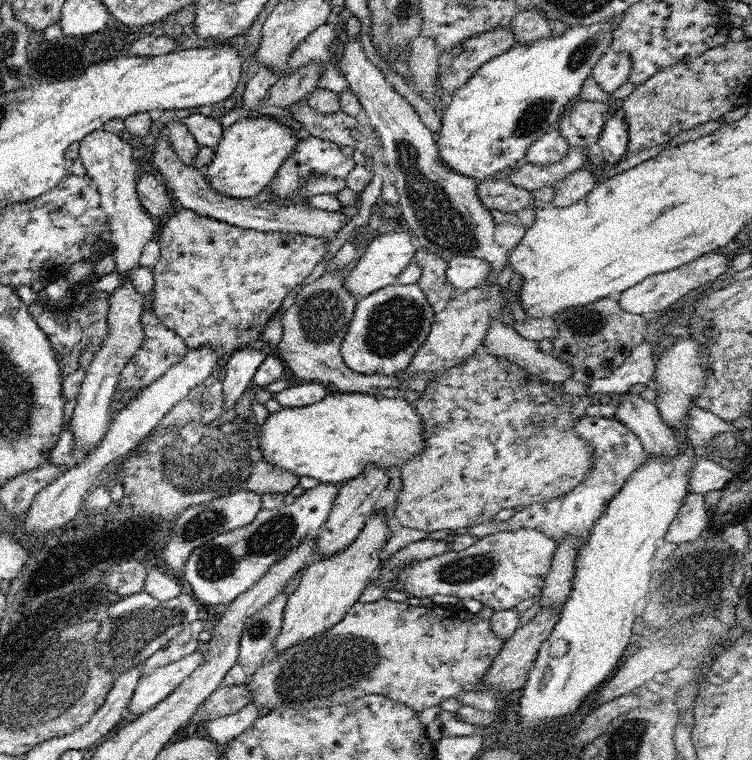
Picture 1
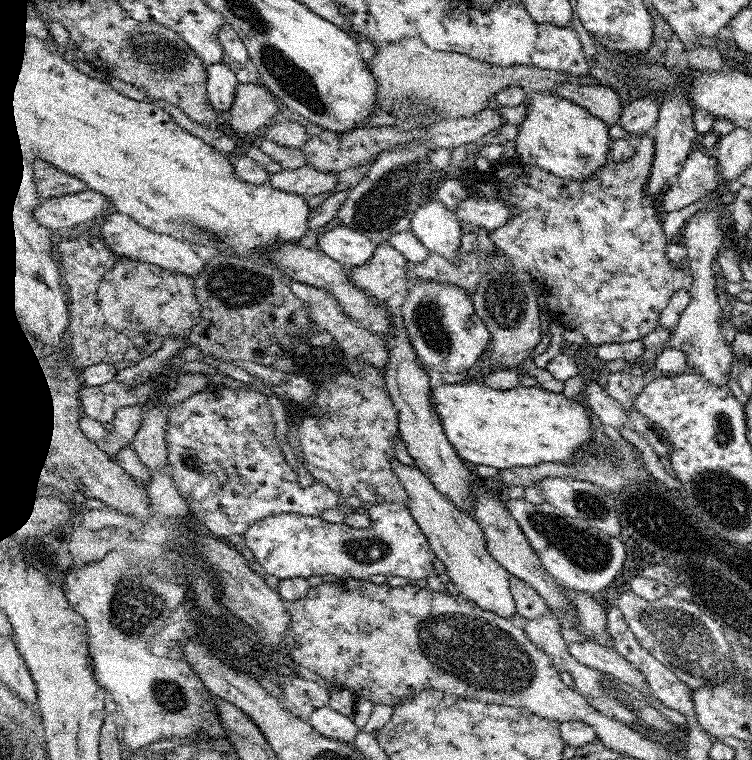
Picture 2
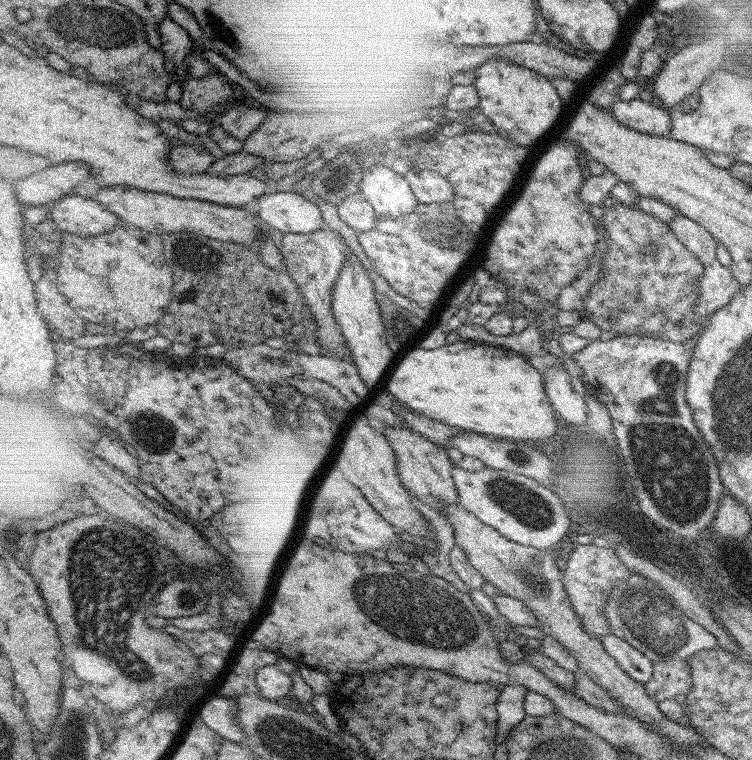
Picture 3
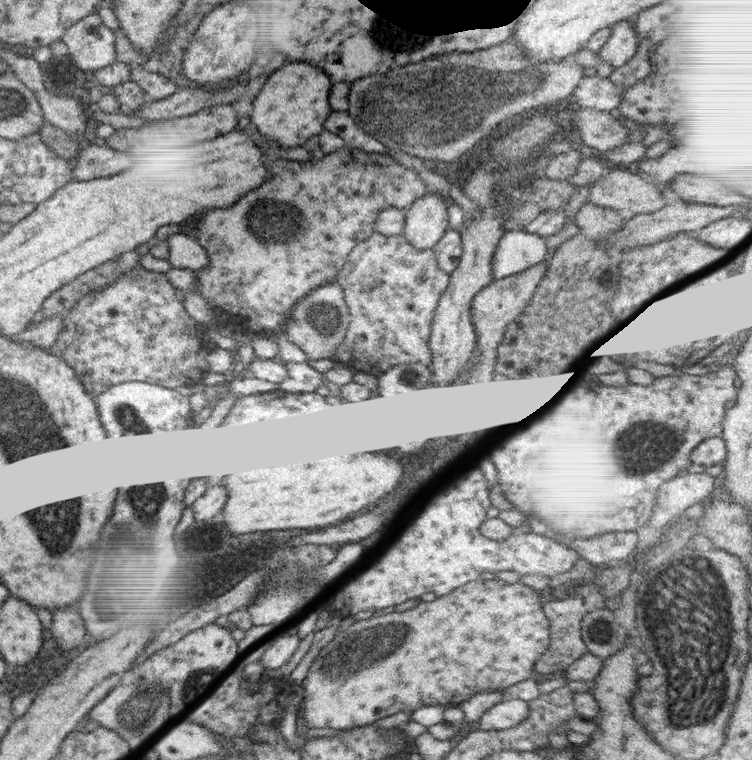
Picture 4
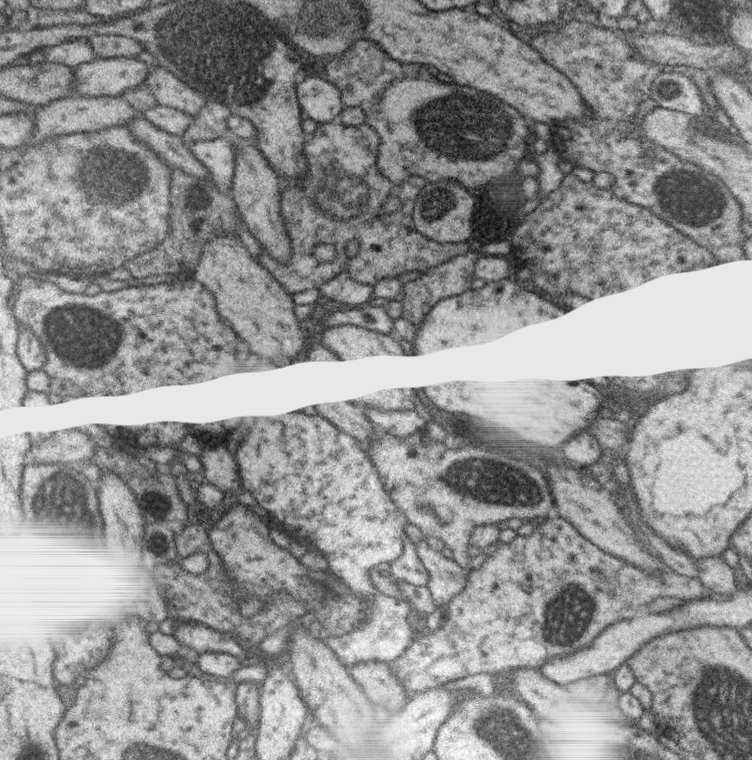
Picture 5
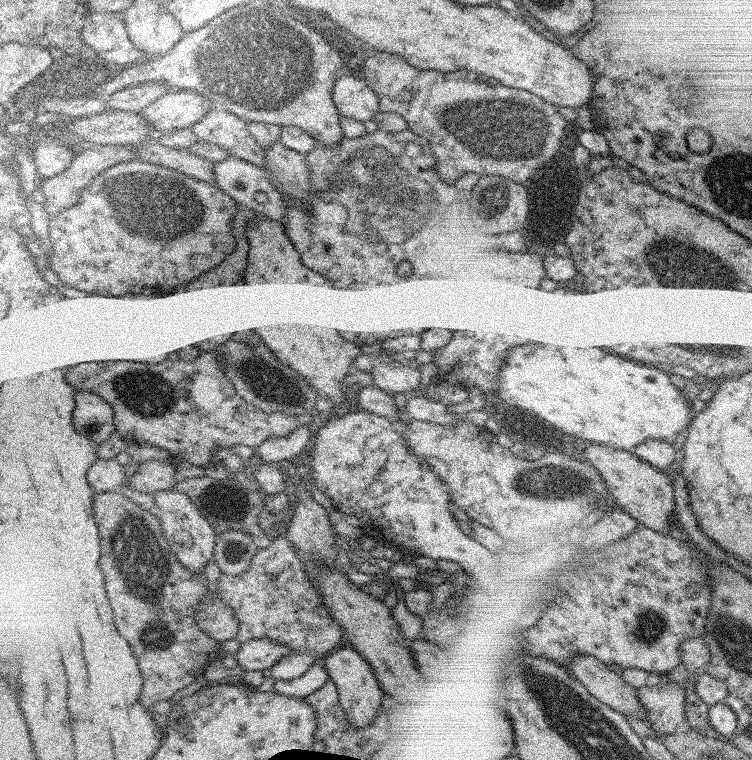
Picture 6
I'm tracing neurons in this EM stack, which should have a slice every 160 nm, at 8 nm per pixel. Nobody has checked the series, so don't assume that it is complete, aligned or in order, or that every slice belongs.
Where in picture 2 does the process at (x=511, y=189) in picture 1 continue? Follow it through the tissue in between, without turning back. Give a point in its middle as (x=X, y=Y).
(x=306, y=182)

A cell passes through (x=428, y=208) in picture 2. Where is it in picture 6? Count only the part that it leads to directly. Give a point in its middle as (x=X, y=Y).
(x=356, y=99)

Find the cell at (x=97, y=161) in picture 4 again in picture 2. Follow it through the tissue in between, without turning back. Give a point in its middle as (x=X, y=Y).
(x=701, y=175)

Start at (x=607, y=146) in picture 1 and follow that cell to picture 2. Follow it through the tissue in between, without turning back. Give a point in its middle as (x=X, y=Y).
(x=223, y=82)

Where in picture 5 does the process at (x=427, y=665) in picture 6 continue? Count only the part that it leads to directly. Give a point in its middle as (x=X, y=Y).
(x=380, y=686)

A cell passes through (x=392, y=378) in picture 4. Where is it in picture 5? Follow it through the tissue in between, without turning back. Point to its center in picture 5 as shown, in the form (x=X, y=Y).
(x=343, y=289)

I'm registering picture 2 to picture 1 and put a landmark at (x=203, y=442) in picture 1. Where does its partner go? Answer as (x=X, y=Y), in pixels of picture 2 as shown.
(x=613, y=436)

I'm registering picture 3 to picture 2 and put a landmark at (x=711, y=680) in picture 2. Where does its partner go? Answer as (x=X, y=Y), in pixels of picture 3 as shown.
(x=660, y=639)

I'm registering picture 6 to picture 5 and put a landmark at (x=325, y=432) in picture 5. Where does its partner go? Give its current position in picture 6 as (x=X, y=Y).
(x=388, y=437)

